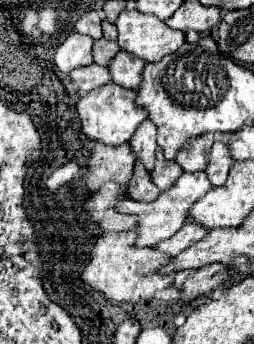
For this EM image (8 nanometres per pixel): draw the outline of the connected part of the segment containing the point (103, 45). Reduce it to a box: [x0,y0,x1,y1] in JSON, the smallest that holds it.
[93,38,121,66]

